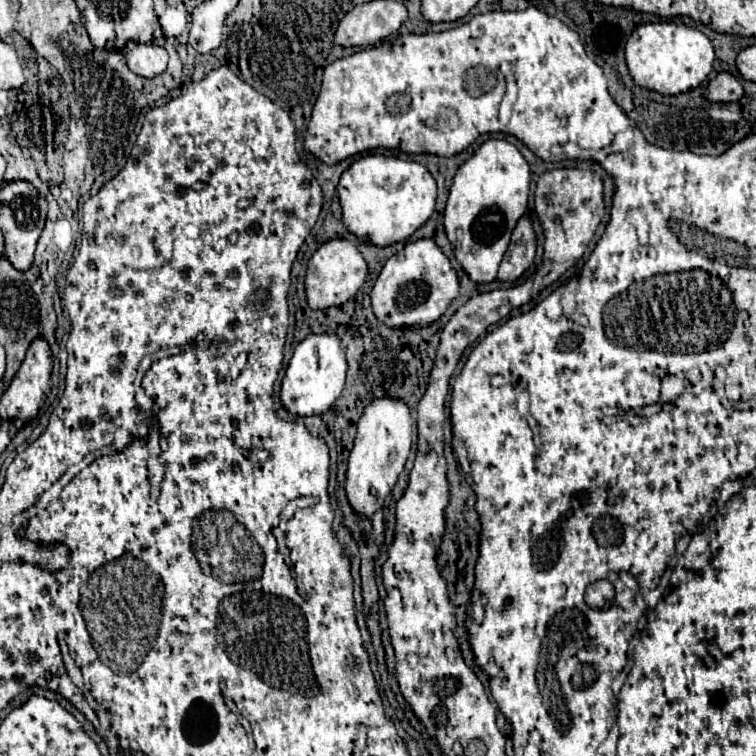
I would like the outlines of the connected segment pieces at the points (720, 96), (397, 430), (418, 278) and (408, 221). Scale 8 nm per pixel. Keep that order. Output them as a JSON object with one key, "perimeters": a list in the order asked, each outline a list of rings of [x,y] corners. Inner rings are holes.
{"perimeters":[[[[726,71],[708,83],[708,101],[728,103],[728,101],[738,101],[742,95],[744,95],[744,89],[740,81]]],[[[398,397],[374,399],[366,405],[356,425],[356,439],[348,459],[346,495],[352,509],[360,515],[372,515],[382,509],[384,499],[392,493],[412,447],[412,415],[406,401]]],[[[418,239],[392,255],[372,289],[372,309],[388,327],[426,327],[438,321],[460,293],[458,275],[434,239]]],[[[366,155],[342,173],[338,195],[344,227],[362,243],[386,247],[408,239],[430,219],[436,207],[436,181],[416,161],[404,161],[394,155]]]]}

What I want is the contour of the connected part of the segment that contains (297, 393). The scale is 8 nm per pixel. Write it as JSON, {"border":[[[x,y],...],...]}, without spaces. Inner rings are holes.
{"border":[[[326,333],[308,335],[304,341],[296,345],[286,375],[282,379],[282,393],[280,393],[282,405],[292,415],[300,415],[300,417],[326,413],[344,389],[346,371],[348,371],[346,353],[336,335],[326,335]]]}

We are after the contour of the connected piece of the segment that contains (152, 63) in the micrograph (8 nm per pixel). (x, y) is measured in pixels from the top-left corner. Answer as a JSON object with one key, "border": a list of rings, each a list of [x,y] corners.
{"border":[[[128,43],[124,47],[124,57],[130,67],[140,77],[154,77],[160,75],[166,69],[168,63],[168,53],[164,47],[152,45],[152,43]]]}

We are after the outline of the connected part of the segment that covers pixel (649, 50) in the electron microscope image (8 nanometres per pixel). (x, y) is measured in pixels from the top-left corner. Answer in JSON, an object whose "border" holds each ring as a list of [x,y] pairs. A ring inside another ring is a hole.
{"border":[[[682,21],[644,23],[628,37],[626,63],[630,75],[640,87],[662,95],[678,95],[696,89],[708,77],[714,63],[714,47],[700,29]]]}

